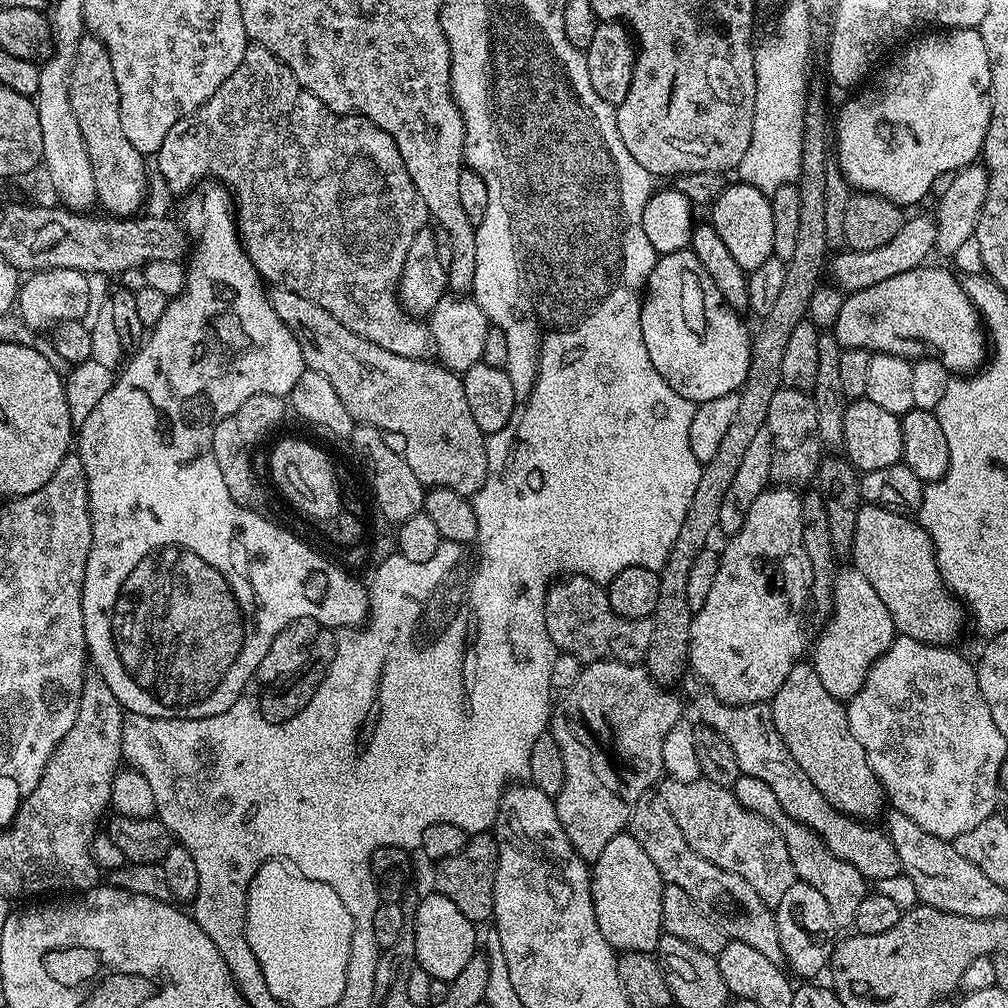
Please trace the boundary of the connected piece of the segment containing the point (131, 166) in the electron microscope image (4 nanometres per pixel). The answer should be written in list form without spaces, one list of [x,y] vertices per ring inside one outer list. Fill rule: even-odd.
[[[86,34],[80,39],[80,45],[76,51],[76,57],[72,60],[72,77],[68,83],[70,86],[70,106],[74,110],[74,118],[78,118],[78,130],[82,130],[82,138],[86,142],[86,154],[90,154],[90,166],[94,166],[94,186],[96,187],[96,198],[99,207],[105,208],[105,213],[111,214],[116,218],[128,218],[133,214],[141,211],[140,203],[144,200],[144,191],[148,188],[148,172],[144,169],[145,157],[138,150],[134,150],[134,146],[130,146],[130,142],[126,139],[126,134],[122,131],[122,114],[120,113],[120,103],[118,102],[118,82],[114,78],[114,66],[110,66],[110,54],[106,50],[106,46],[97,36]]]

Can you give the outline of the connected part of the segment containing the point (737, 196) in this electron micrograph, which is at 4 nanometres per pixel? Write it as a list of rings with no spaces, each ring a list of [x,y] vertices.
[[[743,182],[729,183],[718,199],[710,206],[710,223],[714,230],[718,230],[718,238],[726,250],[734,257],[734,262],[742,266],[745,272],[753,272],[762,262],[766,262],[773,255],[774,246],[774,214],[772,201],[765,193],[758,191],[754,186]]]

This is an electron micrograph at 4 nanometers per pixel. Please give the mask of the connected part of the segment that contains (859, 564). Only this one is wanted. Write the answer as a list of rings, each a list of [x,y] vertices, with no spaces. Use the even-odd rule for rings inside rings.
[[[864,504],[858,510],[850,560],[856,571],[861,572],[866,578],[866,582],[874,586],[878,598],[882,598],[882,606],[890,610],[890,618],[899,635],[909,636],[927,644],[955,645],[955,640],[959,638],[960,631],[964,628],[964,620],[966,624],[966,608],[949,589],[945,588],[944,579],[940,577],[936,565],[936,551],[932,540],[920,523],[899,512],[891,512],[873,504]]]

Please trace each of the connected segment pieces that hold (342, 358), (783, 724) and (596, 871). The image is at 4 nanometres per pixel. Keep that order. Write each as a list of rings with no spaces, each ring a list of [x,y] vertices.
[[[282,286],[271,289],[270,299],[274,314],[282,318],[302,350],[305,369],[317,371],[334,386],[335,393],[356,422],[372,424],[385,434],[397,432],[404,439],[404,461],[408,463],[410,470],[414,470],[414,474],[418,474],[418,482],[433,488],[449,488],[459,496],[475,497],[488,473],[488,445],[485,432],[470,414],[464,382],[457,373],[449,372],[436,362],[428,364],[427,359],[415,360],[390,354],[390,350],[382,350],[382,346],[346,330],[346,326],[342,326],[338,318],[322,310],[322,306]]]
[[[803,663],[792,665],[786,682],[782,682],[778,694],[772,696],[774,726],[782,742],[786,742],[786,750],[794,754],[794,762],[806,770],[806,778],[818,786],[826,802],[857,820],[875,821],[875,816],[886,808],[886,793],[880,779],[866,758],[866,750],[862,750],[862,742],[858,742],[850,730],[847,707],[826,694],[826,686],[822,686],[822,678],[818,678],[815,667]]]
[[[631,834],[615,836],[591,865],[590,879],[594,918],[609,946],[620,954],[655,953],[662,935],[662,890],[665,883],[646,850],[638,846]]]

